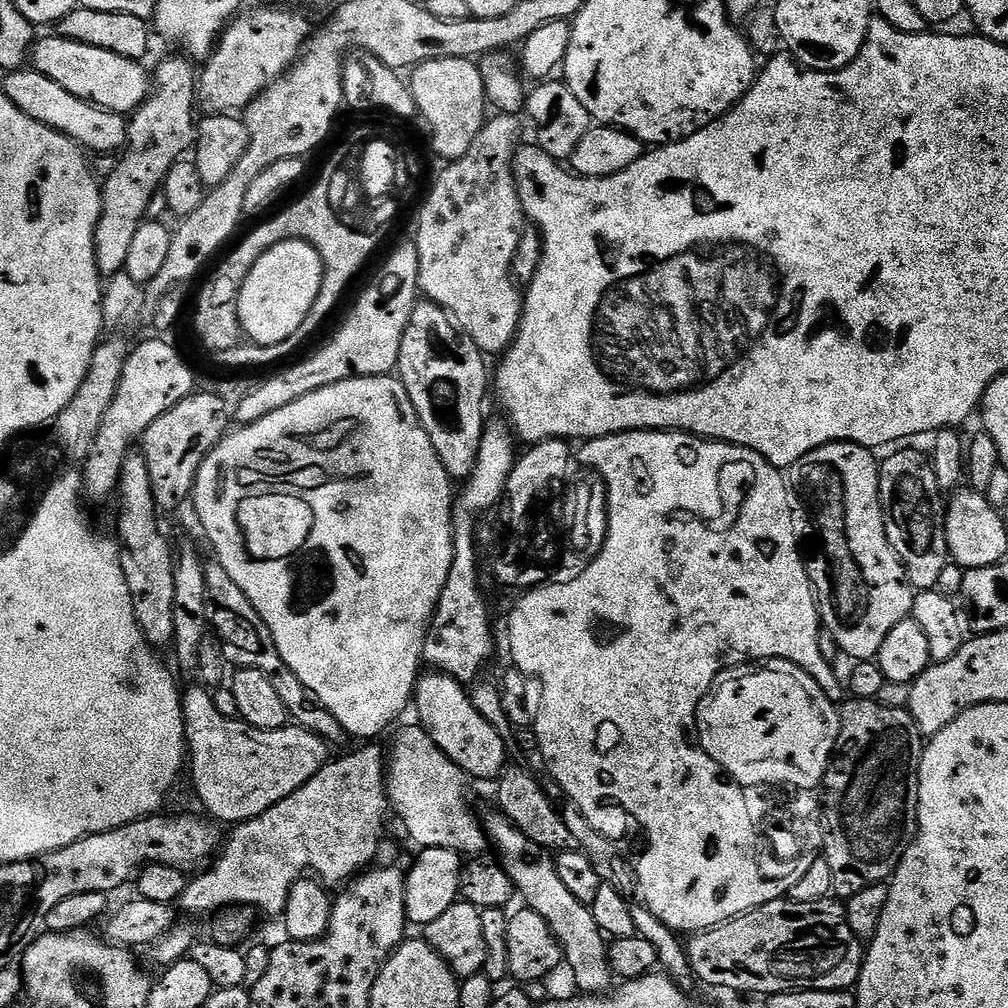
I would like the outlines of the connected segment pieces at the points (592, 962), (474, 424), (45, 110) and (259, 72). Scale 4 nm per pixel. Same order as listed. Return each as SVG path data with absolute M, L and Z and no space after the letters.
M495 815L485 819L483 817L482 828L491 847L494 846L500 851L498 863L512 880L512 887L518 893L519 899L521 896L527 907L542 914L542 918L546 918L562 949L563 963L566 968L568 964L577 986L580 987L577 989L584 994L603 993L613 983L614 973L610 967L609 945L606 943L604 933L594 922L591 907L580 904L578 898L574 898L574 894L570 894L570 890L566 890L566 886L558 882L553 861L542 854L542 849L537 844L526 838L526 834L522 834L522 830L514 827L504 815Z
M419 301L410 313L408 325L401 336L399 358L396 364L396 376L403 386L403 392L409 407L426 432L435 454L443 464L448 477L454 482L467 480L476 465L477 451L480 448L486 422L482 414L482 404L486 394L486 384L490 376L486 374L483 352L474 347L470 340L460 338L459 329L452 323L451 317L432 301Z
M17 70L7 73L3 78L2 90L6 98L10 98L10 102L22 110L22 114L70 137L81 149L89 153L92 151L92 154L116 154L127 145L128 121L121 113L107 112L104 108L88 104L35 70Z
M260 8L249 16L240 14L221 32L211 56L203 61L198 72L198 104L208 114L236 114L247 108L255 96L278 79L293 63L302 45L310 35L308 20L300 12L287 12L284 8Z

